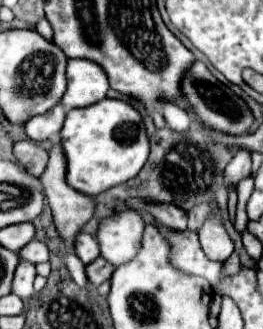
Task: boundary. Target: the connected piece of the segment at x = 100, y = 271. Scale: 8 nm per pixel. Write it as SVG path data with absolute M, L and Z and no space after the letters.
M98 257L94 263L86 265L86 273L88 273L90 285L98 287L98 285L102 285L104 281L108 281L108 279L112 277L114 269L110 267L110 263L108 263L104 257Z

